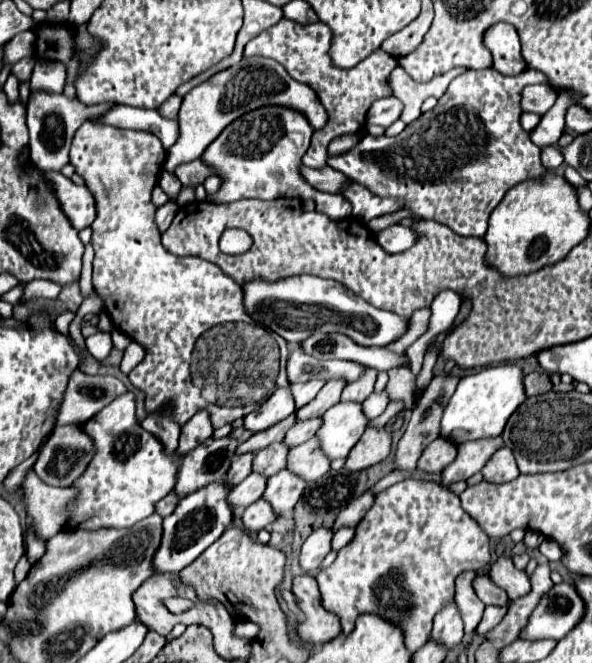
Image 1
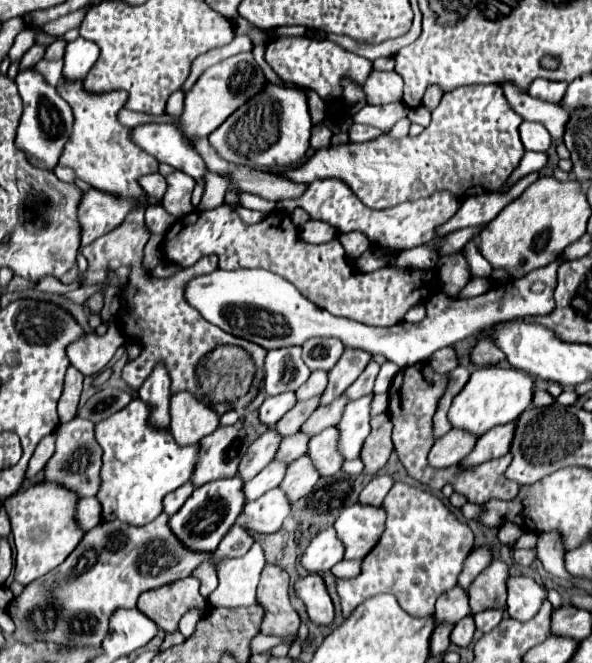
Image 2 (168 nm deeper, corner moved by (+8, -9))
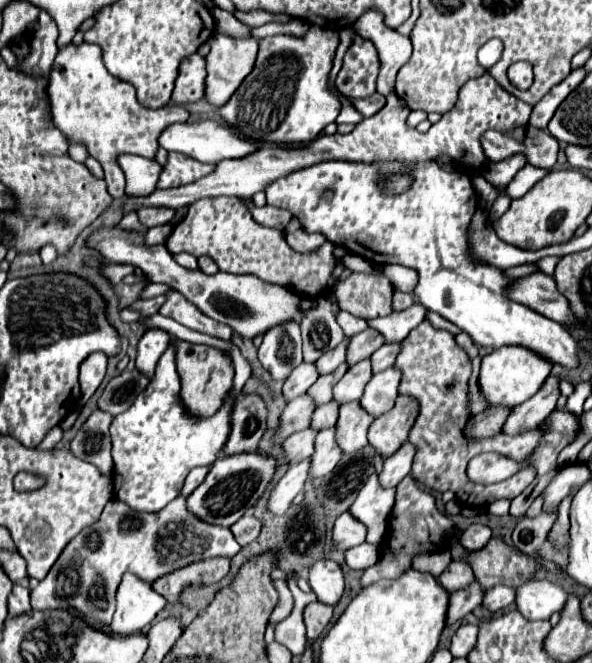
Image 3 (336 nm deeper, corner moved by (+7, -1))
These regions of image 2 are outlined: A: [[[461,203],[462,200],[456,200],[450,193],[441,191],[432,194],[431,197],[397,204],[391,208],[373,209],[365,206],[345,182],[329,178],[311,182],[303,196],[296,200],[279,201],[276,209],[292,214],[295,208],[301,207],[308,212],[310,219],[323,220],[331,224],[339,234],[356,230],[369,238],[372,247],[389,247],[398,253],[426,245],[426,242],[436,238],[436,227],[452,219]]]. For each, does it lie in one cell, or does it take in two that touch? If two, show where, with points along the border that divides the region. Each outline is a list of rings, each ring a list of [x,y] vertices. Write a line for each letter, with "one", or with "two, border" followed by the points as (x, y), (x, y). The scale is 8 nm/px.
A: one

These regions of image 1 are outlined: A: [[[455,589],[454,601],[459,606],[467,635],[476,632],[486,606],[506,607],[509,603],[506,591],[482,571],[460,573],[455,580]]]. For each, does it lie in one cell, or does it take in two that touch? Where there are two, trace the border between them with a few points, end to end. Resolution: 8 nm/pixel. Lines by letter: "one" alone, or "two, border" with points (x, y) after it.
A: two, border (479, 572), (471, 582), (471, 586), (476, 596), (486, 605)

